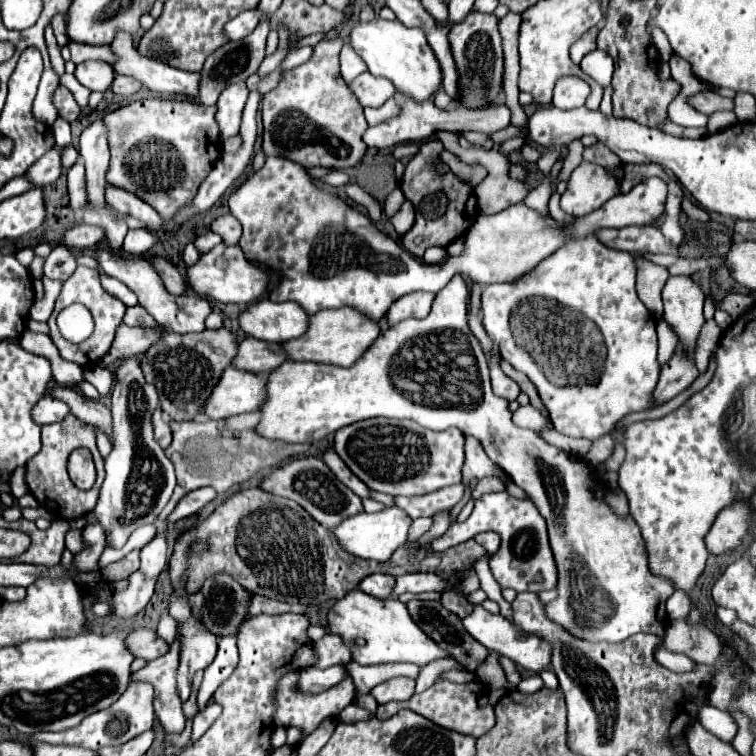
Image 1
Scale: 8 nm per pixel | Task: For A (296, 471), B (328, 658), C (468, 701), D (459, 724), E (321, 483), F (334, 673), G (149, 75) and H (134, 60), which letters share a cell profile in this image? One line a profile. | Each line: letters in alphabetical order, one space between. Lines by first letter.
A E
B
C D
F
G H

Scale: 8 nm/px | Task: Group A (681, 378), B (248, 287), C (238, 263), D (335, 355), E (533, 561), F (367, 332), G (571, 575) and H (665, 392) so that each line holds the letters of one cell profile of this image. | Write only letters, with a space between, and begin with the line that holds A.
A H
B C
D F
E
G

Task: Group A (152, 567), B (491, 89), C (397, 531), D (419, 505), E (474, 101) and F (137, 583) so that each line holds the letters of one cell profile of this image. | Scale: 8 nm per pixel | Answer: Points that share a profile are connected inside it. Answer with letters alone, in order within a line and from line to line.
A
B E
C
D
F

